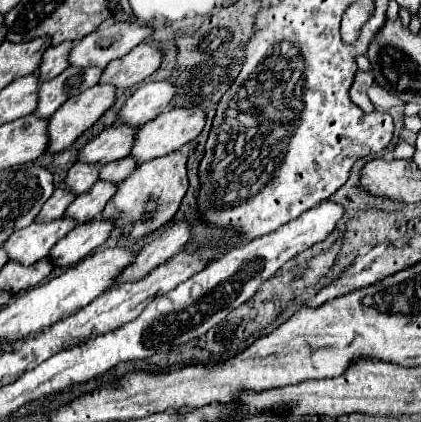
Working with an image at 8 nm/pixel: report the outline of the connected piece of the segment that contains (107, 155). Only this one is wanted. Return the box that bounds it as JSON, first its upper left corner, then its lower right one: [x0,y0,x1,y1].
[78,125,136,165]

